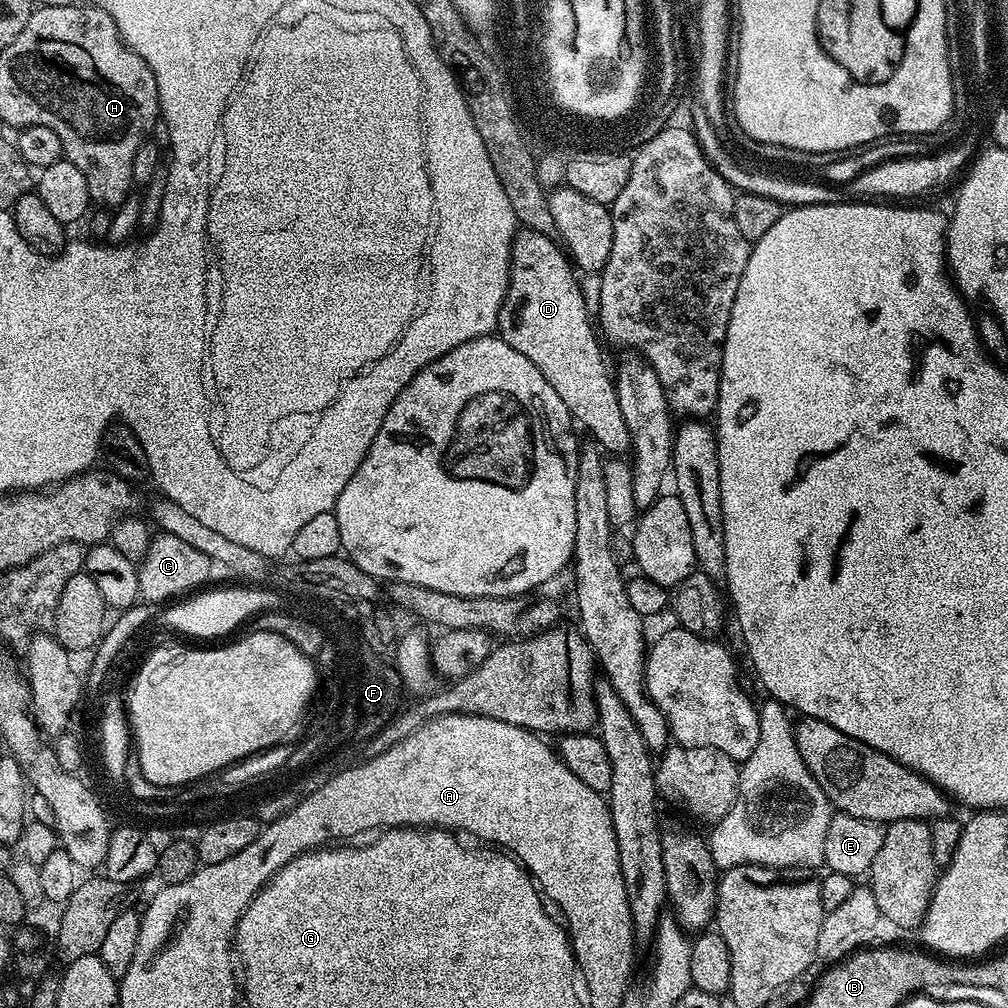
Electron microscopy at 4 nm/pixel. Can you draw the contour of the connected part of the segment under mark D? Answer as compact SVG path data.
M529 228L517 231L512 243L508 289L500 307L498 335L542 370L542 378L566 402L573 421L579 427L581 424L605 453L624 454L632 447L626 418L622 418L616 385L609 365L604 365L601 341L593 317L588 317L588 304L575 275L572 261L553 237Z

